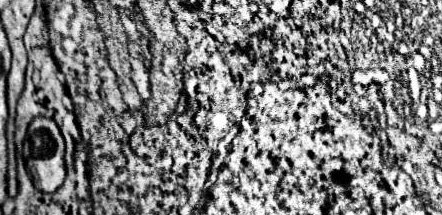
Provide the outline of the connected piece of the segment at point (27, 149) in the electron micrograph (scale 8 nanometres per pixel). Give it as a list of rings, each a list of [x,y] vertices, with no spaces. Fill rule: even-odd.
[[[34,118],[28,126],[28,134],[22,150],[30,180],[40,192],[56,192],[64,178],[64,138],[60,128],[50,118]]]

